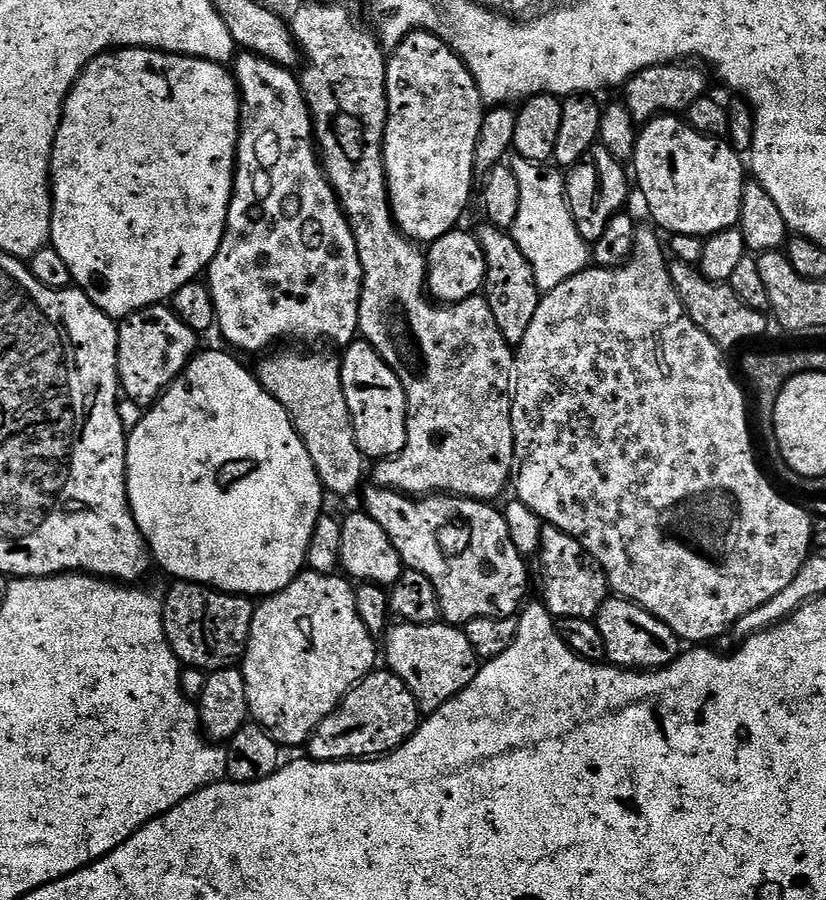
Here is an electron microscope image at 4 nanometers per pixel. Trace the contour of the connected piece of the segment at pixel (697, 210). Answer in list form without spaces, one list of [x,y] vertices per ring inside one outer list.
[[[679,115],[657,116],[655,120],[639,129],[634,155],[634,184],[635,187],[636,184],[640,187],[640,192],[648,203],[649,214],[657,220],[655,223],[665,233],[668,231],[668,234],[678,236],[707,238],[715,232],[739,225],[742,194],[746,183],[746,164],[739,159],[743,160],[731,143],[698,134],[698,130],[691,128]]]

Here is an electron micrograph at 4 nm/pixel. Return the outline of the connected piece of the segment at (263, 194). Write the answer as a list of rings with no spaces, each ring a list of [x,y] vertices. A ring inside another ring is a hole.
[[[241,51],[235,57],[234,75],[240,86],[240,102],[242,105],[242,119],[240,122],[240,141],[236,144],[236,181],[232,187],[232,201],[228,211],[228,228],[222,238],[222,246],[206,269],[206,283],[208,292],[212,295],[212,302],[216,305],[215,327],[220,328],[224,340],[233,349],[241,348],[244,352],[260,352],[264,354],[279,342],[283,336],[292,340],[305,340],[305,345],[312,346],[315,340],[329,340],[332,344],[347,346],[357,339],[360,330],[360,295],[364,285],[364,271],[360,261],[360,251],[348,224],[348,217],[344,214],[344,207],[336,196],[336,190],[322,167],[321,157],[318,155],[318,145],[314,139],[314,125],[308,103],[304,97],[304,88],[300,85],[297,73],[291,68],[283,68],[266,58],[256,56],[252,52]]]

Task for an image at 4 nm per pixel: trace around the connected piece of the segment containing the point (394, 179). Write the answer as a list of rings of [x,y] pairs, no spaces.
[[[412,32],[404,39],[404,43],[395,49],[396,53],[391,53],[388,62],[388,73],[386,74],[386,90],[388,91],[388,125],[384,131],[384,169],[388,178],[388,200],[392,203],[392,214],[399,225],[400,231],[413,242],[430,246],[442,234],[453,231],[456,224],[464,216],[464,211],[468,208],[468,203],[472,200],[472,183],[478,177],[476,167],[476,147],[478,146],[478,134],[482,130],[482,122],[486,105],[480,97],[480,88],[476,85],[476,80],[470,74],[470,70],[464,65],[460,55],[432,32]]]

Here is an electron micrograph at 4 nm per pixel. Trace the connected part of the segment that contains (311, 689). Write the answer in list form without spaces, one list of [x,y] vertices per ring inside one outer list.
[[[305,570],[281,592],[263,597],[255,610],[248,646],[242,657],[251,719],[281,746],[307,745],[316,727],[377,667],[378,644],[372,641],[374,633],[358,614],[356,588],[340,574],[327,576]]]

